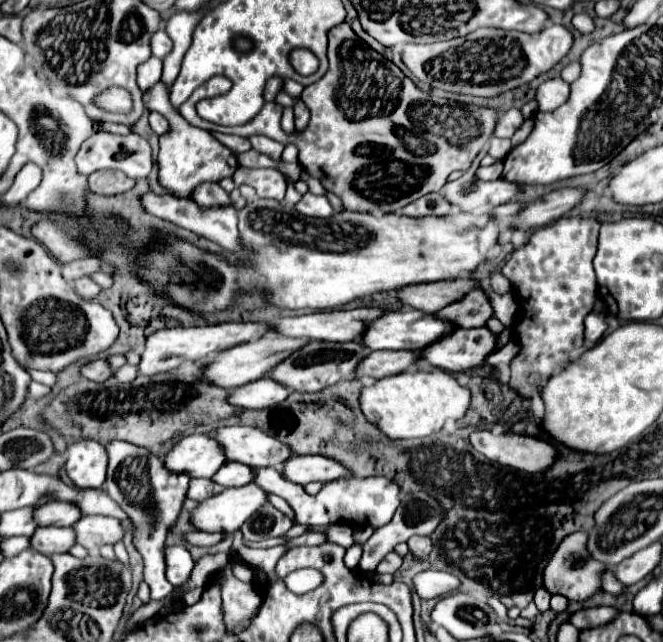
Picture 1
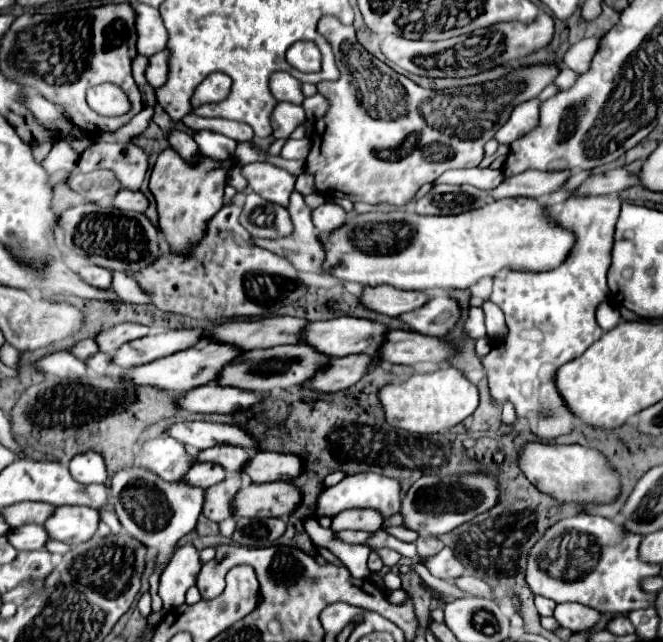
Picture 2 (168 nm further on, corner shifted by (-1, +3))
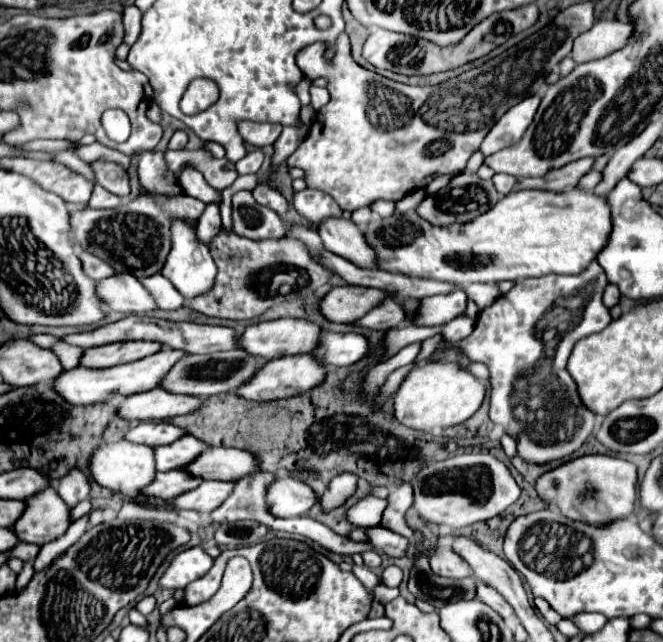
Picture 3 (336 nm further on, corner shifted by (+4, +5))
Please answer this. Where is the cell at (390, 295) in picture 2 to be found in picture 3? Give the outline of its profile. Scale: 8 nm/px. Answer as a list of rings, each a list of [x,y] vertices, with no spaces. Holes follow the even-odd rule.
[[[336,286],[320,300],[320,314],[330,322],[356,322],[388,294],[366,286]]]

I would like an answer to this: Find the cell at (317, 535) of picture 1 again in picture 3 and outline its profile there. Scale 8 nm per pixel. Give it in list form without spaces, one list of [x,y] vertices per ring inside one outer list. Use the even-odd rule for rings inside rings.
[[[374,526],[374,528],[368,528],[364,530],[370,538],[370,544],[376,548],[376,552],[384,552],[392,558],[404,558],[406,552],[408,552],[408,546],[410,546],[410,540],[388,530],[388,528],[382,528],[382,526]]]

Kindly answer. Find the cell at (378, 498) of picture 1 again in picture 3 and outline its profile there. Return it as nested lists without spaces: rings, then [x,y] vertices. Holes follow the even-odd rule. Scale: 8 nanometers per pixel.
[[[194,436],[178,438],[176,442],[172,442],[168,446],[156,446],[154,448],[156,470],[158,472],[168,472],[168,470],[186,466],[188,462],[192,462],[204,450],[206,450],[206,444],[196,440]]]

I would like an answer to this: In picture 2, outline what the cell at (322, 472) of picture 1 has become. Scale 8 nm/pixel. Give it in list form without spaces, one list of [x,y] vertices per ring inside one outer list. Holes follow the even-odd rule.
[[[261,452],[251,458],[245,472],[253,482],[277,482],[295,480],[305,468],[305,462],[297,454],[289,452]]]

